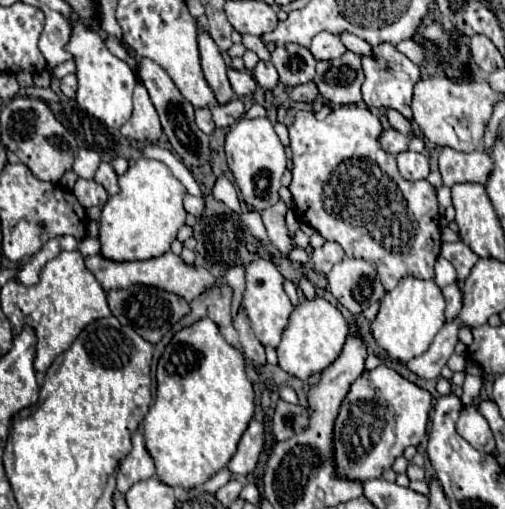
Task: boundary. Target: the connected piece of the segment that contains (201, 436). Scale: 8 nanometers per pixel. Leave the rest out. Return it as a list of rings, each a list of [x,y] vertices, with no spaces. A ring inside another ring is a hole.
[[[211,319],[175,333],[157,365],[157,395],[155,403],[143,419],[145,447],[155,463],[157,479],[169,487],[193,489],[211,479],[233,457],[237,443],[255,411],[255,393],[245,377],[245,357],[233,349],[219,333]]]

